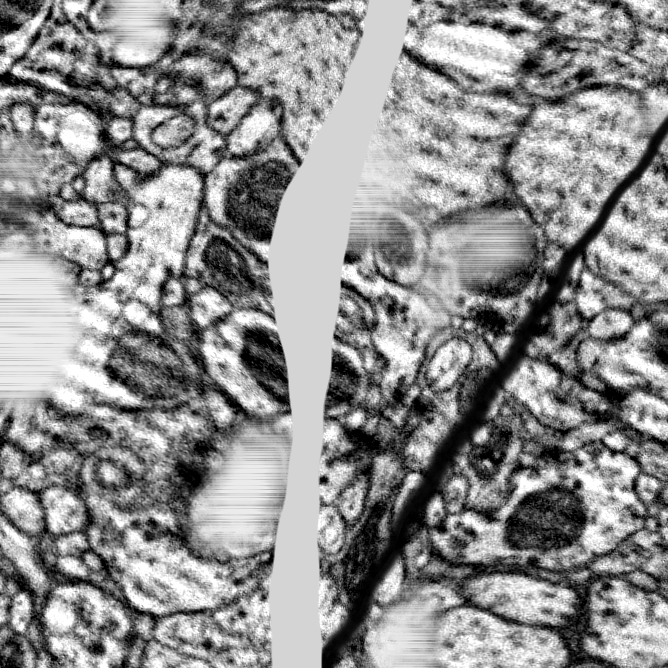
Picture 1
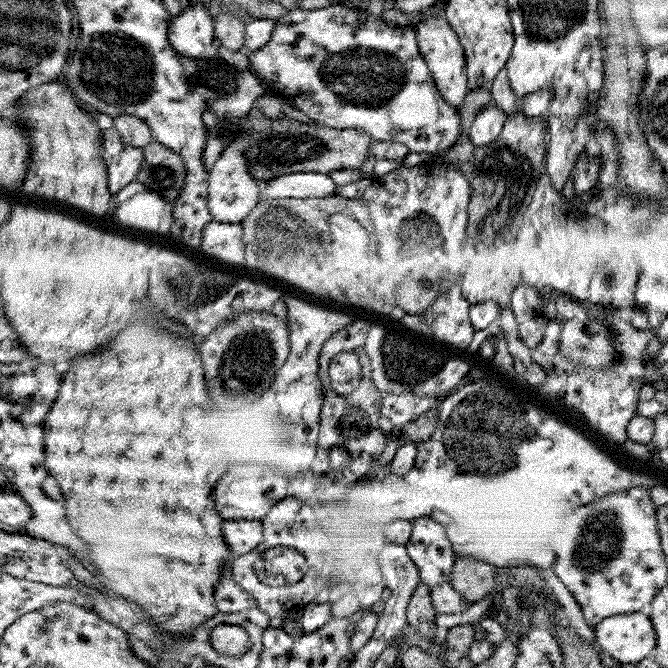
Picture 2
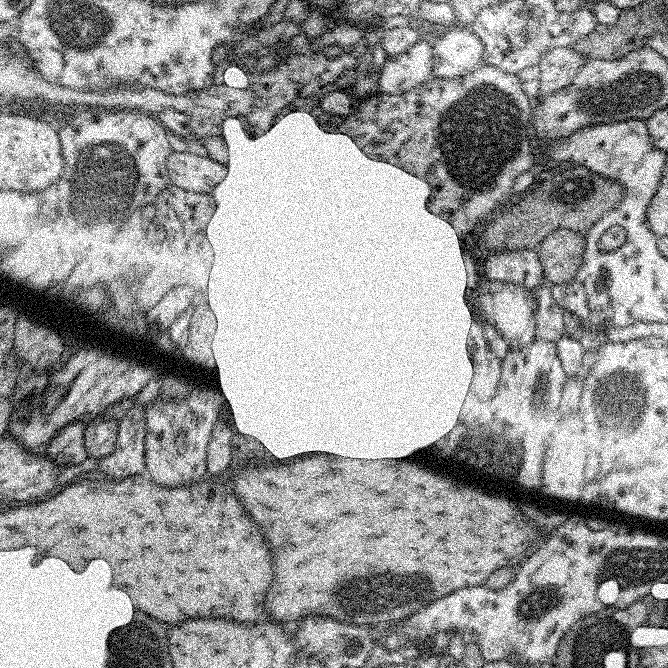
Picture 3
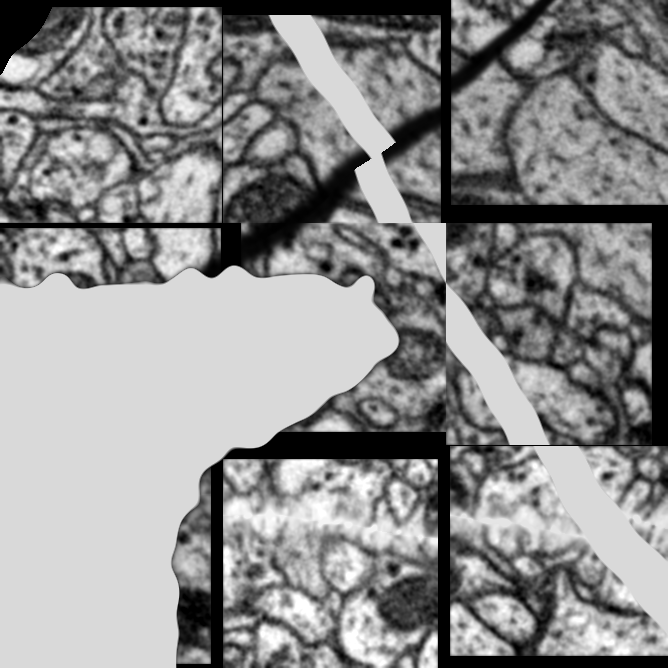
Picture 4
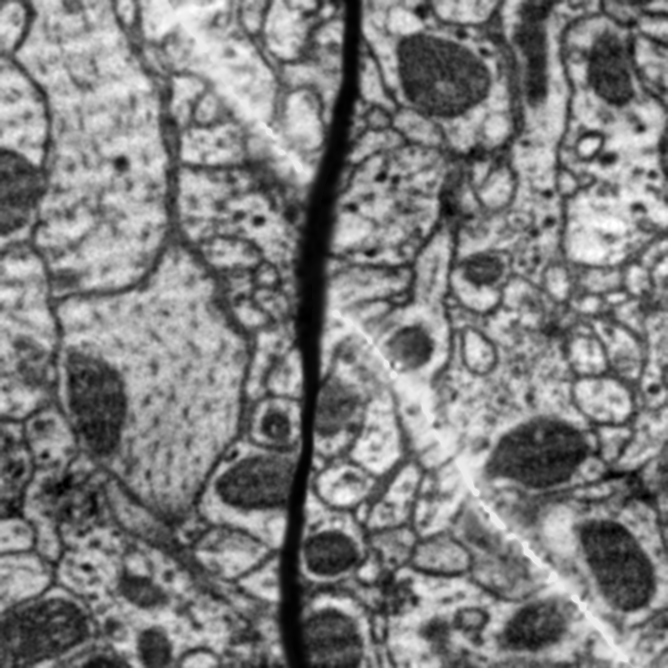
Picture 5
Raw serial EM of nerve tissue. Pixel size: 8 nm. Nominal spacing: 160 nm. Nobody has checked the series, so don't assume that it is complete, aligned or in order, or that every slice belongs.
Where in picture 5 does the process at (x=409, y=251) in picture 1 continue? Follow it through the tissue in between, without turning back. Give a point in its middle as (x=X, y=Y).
(x=276, y=422)

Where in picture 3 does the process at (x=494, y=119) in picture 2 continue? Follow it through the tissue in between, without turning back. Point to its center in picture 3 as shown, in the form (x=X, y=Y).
(x=191, y=171)

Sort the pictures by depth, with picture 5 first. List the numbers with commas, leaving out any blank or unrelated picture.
5, 3, 4, 1, 2

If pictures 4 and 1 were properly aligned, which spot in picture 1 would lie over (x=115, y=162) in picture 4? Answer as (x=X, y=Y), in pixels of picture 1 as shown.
(x=94, y=147)

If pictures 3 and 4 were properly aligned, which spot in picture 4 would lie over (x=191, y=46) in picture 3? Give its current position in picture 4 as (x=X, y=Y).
(x=248, y=667)

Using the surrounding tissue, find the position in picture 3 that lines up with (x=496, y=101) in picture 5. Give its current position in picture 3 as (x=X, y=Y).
(x=127, y=131)

